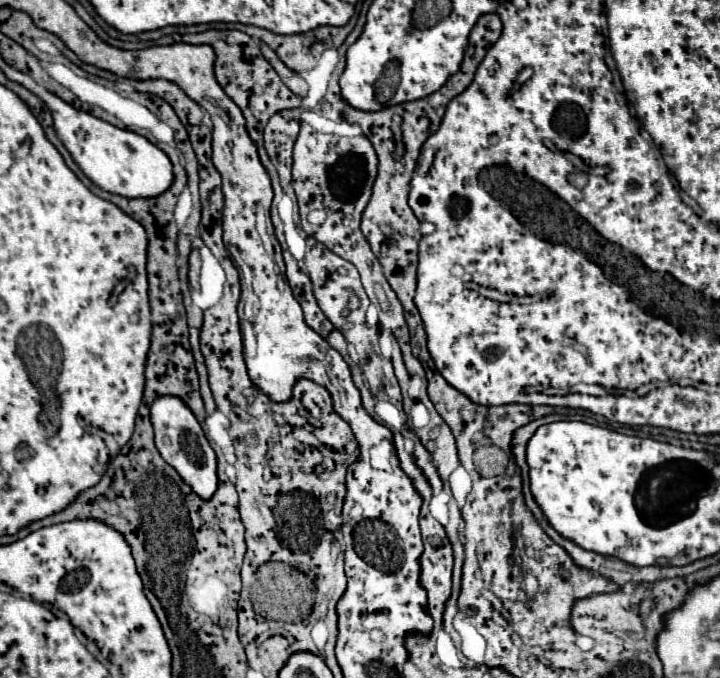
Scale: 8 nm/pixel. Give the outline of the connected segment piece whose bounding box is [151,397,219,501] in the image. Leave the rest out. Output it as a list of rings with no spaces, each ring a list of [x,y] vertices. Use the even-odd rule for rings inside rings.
[[[159,397],[159,401],[155,401],[151,407],[151,423],[155,429],[155,445],[161,457],[181,475],[193,493],[197,493],[203,501],[209,501],[219,485],[217,457],[191,409],[179,397]]]

